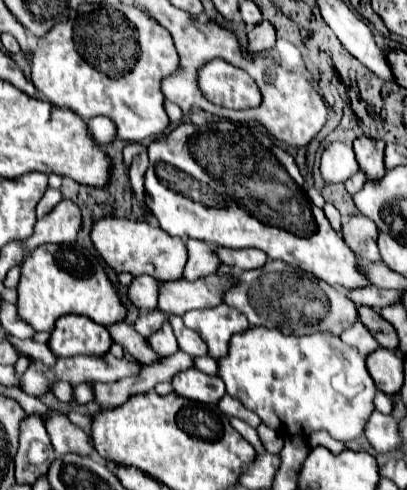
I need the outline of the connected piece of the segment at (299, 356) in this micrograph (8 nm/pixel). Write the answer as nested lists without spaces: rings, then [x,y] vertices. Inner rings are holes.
[[[263,326],[247,328],[245,332],[235,334],[235,336],[231,338],[227,356],[223,356],[223,358],[219,360],[219,376],[223,378],[229,396],[241,400],[243,406],[249,408],[249,410],[255,412],[255,414],[257,414],[257,410],[259,410],[259,418],[263,420],[263,424],[267,424],[269,428],[273,428],[273,430],[277,430],[277,432],[281,432],[281,434],[287,432],[287,434],[309,436],[309,434],[313,434],[313,432],[317,432],[317,430],[327,430],[335,440],[351,442],[351,440],[357,440],[357,438],[365,432],[365,424],[367,424],[369,416],[371,416],[373,410],[375,410],[373,400],[375,400],[375,394],[377,394],[377,386],[375,386],[375,382],[373,382],[373,378],[371,378],[371,374],[369,374],[369,370],[367,370],[367,366],[365,366],[365,356],[361,356],[359,350],[355,350],[353,346],[341,342],[339,336],[329,334],[329,332],[315,332],[315,334],[307,334],[307,336],[293,336],[293,334],[285,336],[285,334],[281,334],[281,330],[277,330],[277,328],[263,328]]]

